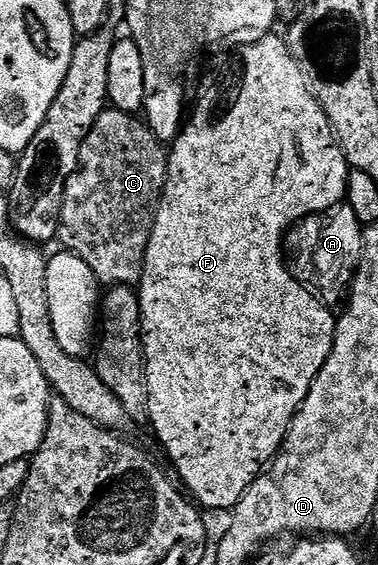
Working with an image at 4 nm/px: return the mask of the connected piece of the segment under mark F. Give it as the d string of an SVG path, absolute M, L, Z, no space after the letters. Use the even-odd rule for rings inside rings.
M264 33L255 41L252 41L252 51L248 51L248 83L244 83L244 95L240 95L240 103L236 103L236 111L224 111L219 105L213 105L210 109L202 109L199 107L198 110L191 112L190 118L192 120L189 123L187 120L186 126L176 136L168 151L168 176L164 182L164 191L160 194L160 206L156 208L156 220L152 226L152 236L146 249L144 272L138 284L141 305L141 329L143 331L144 341L145 383L148 386L149 393L148 422L150 424L150 430L152 429L153 433L156 434L157 441L164 446L164 451L168 454L169 461L176 466L181 479L188 486L188 489L186 488L187 494L201 508L206 509L206 507L209 507L212 511L225 511L225 513L228 513L239 505L241 497L246 493L246 489L250 489L252 482L265 471L272 460L275 459L276 454L280 452L280 447L284 444L284 439L288 435L288 427L292 424L293 417L296 416L297 411L299 411L300 407L306 401L306 397L310 393L310 389L314 385L318 373L326 365L326 357L330 357L330 349L334 345L334 337L336 336L337 316L335 314L332 315L331 309L323 303L323 301L325 302L323 298L317 297L303 283L294 281L290 275L284 275L284 267L280 267L280 235L283 233L285 225L289 226L290 221L296 219L296 215L304 215L306 213L321 215L323 211L328 211L330 208L337 207L338 204L345 202L348 193L348 174L350 168L346 157L342 153L340 144L336 142L336 136L332 133L330 121L326 117L322 105L313 97L306 77L298 65L298 61L294 61L287 42L281 36L279 39L276 33Z

